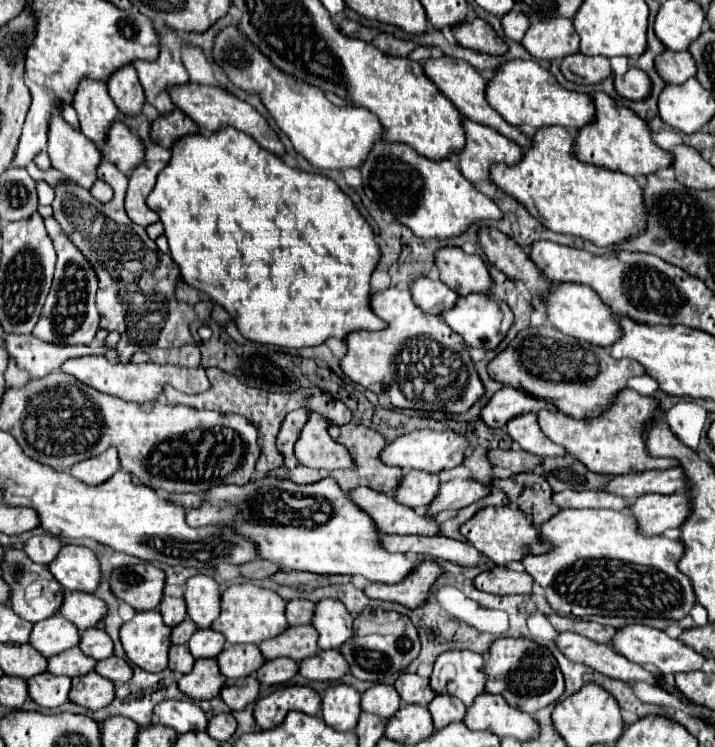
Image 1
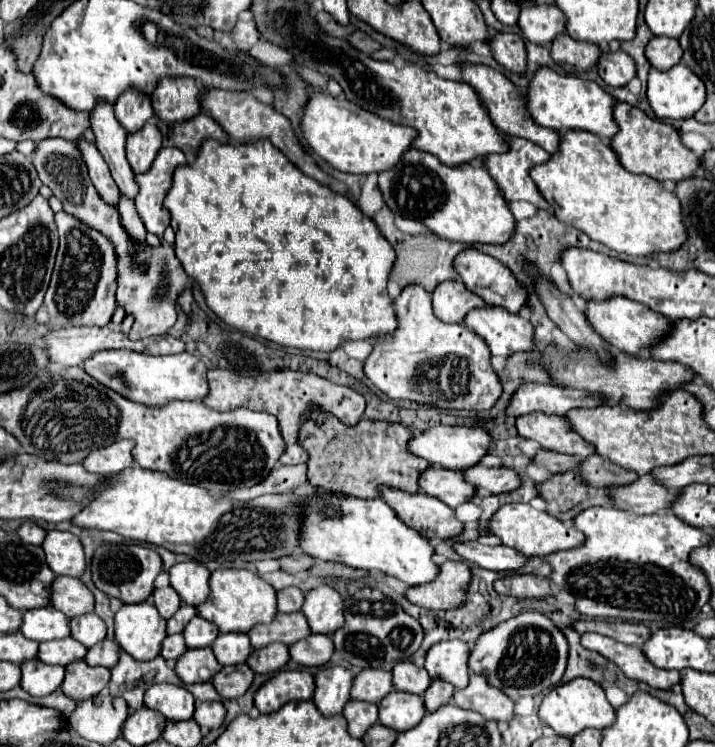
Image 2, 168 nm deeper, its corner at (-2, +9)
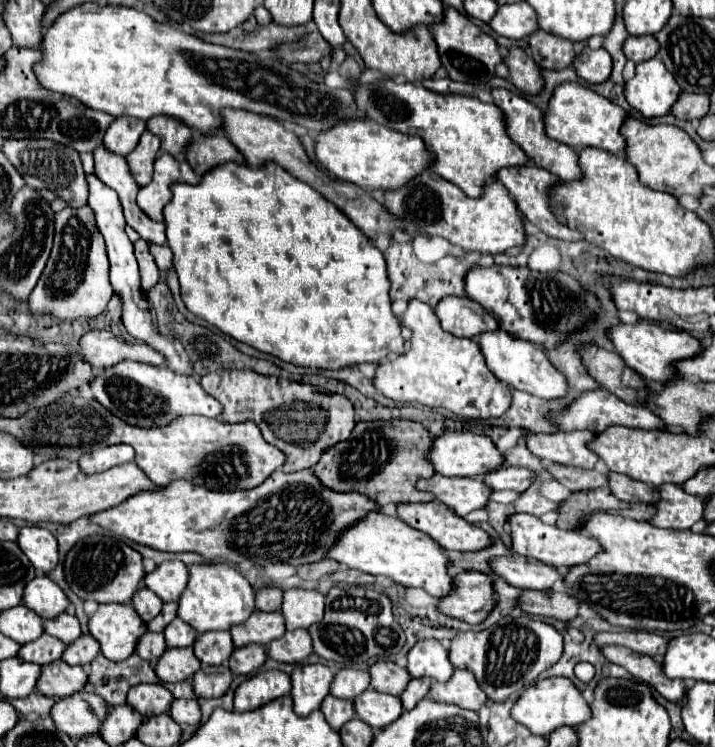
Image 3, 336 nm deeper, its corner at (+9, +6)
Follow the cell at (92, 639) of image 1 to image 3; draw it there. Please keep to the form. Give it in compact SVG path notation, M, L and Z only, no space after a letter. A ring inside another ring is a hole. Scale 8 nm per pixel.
M61 613L55 619L45 621L45 633L61 639L63 643L73 643L77 637L81 637L81 625L79 619L75 615L69 613Z

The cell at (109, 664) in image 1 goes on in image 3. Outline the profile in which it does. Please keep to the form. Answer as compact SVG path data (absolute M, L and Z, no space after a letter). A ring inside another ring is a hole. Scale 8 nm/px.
M81 635L75 643L71 643L65 653L63 653L63 661L69 665L89 665L89 661L93 661L93 657L97 657L101 653L97 641L91 635Z

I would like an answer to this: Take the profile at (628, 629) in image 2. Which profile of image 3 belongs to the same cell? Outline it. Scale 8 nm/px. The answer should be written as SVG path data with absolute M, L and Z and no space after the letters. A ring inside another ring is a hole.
M619 631L619 633L597 633L597 637L593 637L593 641L597 641L599 647L603 645L621 645L627 647L631 651L637 651L641 655L649 655L655 659L661 659L667 647L667 639L649 633L649 631Z

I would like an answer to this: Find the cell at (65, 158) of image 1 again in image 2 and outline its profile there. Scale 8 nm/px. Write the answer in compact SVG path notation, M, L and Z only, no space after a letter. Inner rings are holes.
M84 138L78 140L78 146L80 146L80 152L84 154L84 162L88 164L88 172L90 172L90 178L100 194L100 198L110 204L110 206L118 206L120 202L120 190L114 182L114 178L110 176L110 170L106 166L106 162L100 158L100 152L96 150L94 144L86 142Z

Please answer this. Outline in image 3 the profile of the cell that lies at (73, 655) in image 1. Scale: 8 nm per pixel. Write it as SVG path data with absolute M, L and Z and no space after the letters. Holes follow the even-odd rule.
M43 633L39 639L25 643L19 651L19 657L23 661L31 661L37 665L47 665L57 659L61 659L61 653L67 649L67 645L47 633Z

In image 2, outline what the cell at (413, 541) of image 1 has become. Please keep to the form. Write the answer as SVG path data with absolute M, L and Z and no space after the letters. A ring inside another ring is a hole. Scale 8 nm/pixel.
M480 542L456 544L456 552L470 564L496 570L496 572L520 572L530 560L528 556L524 556L514 548L508 548L508 546L490 548L490 546L482 546Z

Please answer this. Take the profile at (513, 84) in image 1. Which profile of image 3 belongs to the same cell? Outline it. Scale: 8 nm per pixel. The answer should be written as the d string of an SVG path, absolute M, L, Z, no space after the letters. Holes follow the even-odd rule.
M567 81L561 83L553 89L553 95L547 103L547 109L543 111L543 123L545 123L545 133L551 139L557 139L573 149L583 149L583 147L597 147L605 149L611 153L623 153L625 151L625 139L619 133L621 121L627 117L627 113L611 103L609 99L597 95L595 91L583 87L581 83Z

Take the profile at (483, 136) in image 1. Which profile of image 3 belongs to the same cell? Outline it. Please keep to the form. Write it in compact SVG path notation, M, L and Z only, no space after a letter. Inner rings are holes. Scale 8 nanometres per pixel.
M527 163L527 165L519 165L519 167L499 169L495 177L497 177L497 181L501 181L501 183L507 187L507 191L509 191L509 195L513 197L513 201L517 203L519 211L521 211L523 215L527 215L527 219L529 219L531 223L535 223L545 235L555 237L555 239L561 239L561 237L563 237L563 241L577 241L577 239L581 239L581 233L579 233L579 231L573 231L573 229L561 225L561 223L555 219L553 211L549 209L549 203L547 203L549 189L559 181L553 173L549 173L549 171L543 169L543 167L537 167L537 165Z

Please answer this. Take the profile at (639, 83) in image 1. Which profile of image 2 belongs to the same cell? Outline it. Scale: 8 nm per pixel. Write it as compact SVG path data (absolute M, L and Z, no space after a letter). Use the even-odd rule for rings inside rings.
M618 50L600 56L598 74L608 86L626 86L636 76L636 66L626 52Z

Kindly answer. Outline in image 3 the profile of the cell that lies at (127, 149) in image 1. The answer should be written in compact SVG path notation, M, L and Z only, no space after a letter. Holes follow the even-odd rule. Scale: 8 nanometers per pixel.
M145 131L141 135L141 141L137 143L137 149L133 149L133 153L129 153L127 163L129 163L129 171L135 177L135 181L139 185L145 185L151 181L153 177L153 161L159 153L159 137Z

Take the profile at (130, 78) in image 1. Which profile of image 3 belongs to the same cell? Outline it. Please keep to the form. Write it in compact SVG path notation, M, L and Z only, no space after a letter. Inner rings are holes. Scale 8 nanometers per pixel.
M117 117L113 125L109 125L105 133L105 147L119 155L127 155L135 149L141 133L145 131L145 121L137 121L131 117Z

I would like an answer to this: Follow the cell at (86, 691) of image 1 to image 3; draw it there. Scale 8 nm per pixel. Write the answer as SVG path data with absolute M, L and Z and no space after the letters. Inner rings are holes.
M57 659L43 667L43 675L37 681L37 691L51 699L65 699L85 687L89 679L83 667L71 667L65 661Z

